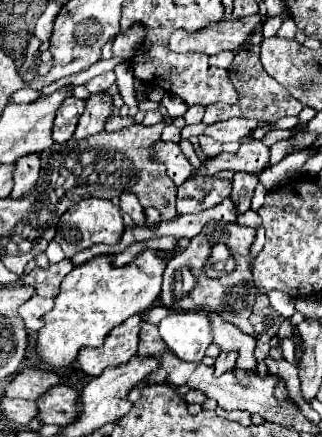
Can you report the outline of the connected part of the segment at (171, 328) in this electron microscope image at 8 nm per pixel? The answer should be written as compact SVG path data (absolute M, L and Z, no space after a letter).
M171 313L159 323L159 335L181 361L201 361L211 343L209 327L205 313Z

